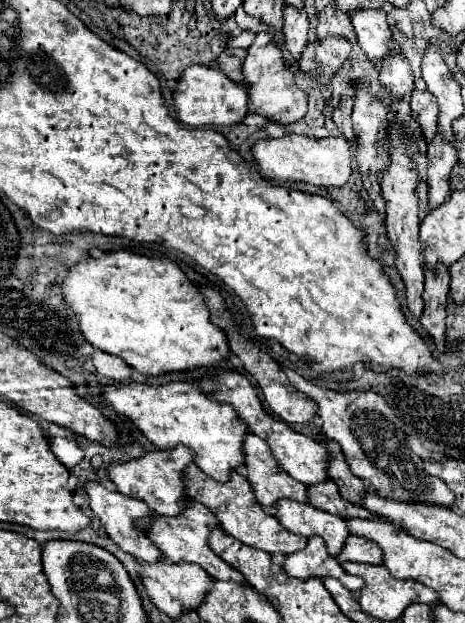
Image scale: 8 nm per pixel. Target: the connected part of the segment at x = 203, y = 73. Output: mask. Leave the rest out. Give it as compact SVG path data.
M193 66L183 72L177 80L177 90L173 92L173 104L179 120L187 126L233 126L239 124L247 116L247 90L231 82L221 70L207 68L207 66Z

